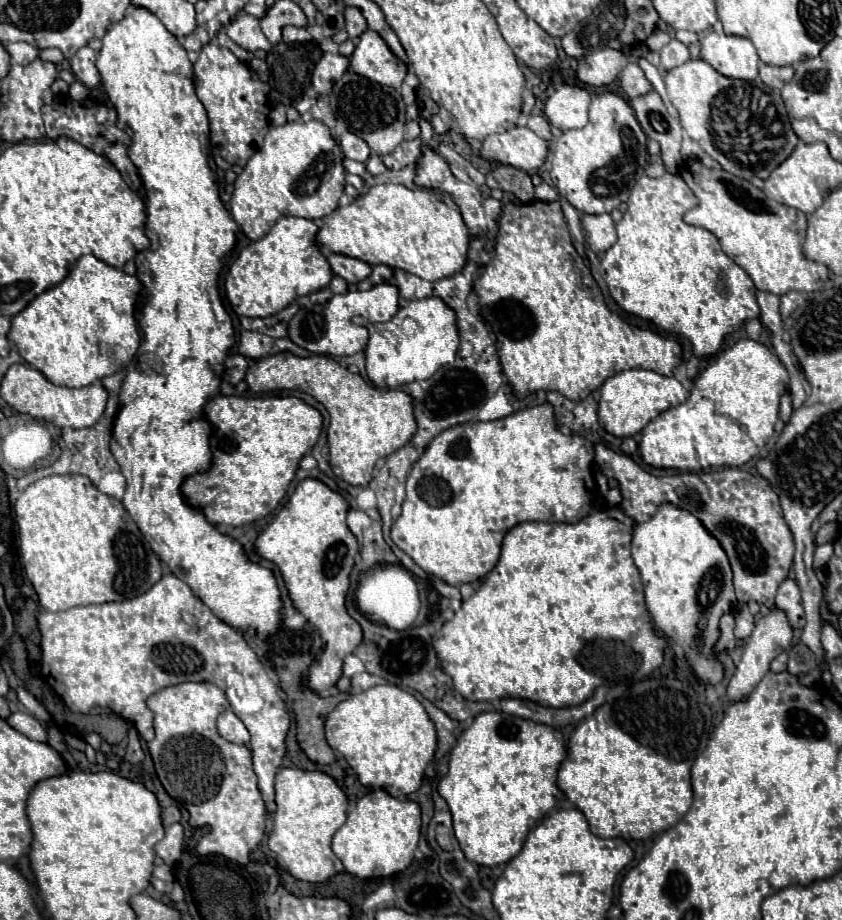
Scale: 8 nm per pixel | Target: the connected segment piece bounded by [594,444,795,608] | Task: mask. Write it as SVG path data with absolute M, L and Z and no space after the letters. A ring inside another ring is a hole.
M605 444L594 445L595 464L607 478L617 480L623 502L621 508L635 522L645 522L653 516L653 508L663 502L677 504L679 508L687 508L693 512L703 526L721 542L725 548L731 568L735 572L733 584L739 602L755 600L769 608L775 608L775 592L777 586L787 578L791 562L793 562L793 536L789 526L785 524L781 504L773 488L767 482L753 482L747 470L725 468L715 472L683 472L675 476L653 476L645 472L631 456L617 454ZM731 512L731 520L729 520ZM739 512L739 514L735 514Z

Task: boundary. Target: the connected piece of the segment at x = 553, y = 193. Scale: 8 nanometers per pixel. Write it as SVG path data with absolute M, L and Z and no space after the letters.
M539 184L537 188L535 188L535 198L537 200L543 200L543 202L553 202L553 200L557 200L559 198L559 194L557 194L557 190L555 188L551 188L549 184Z

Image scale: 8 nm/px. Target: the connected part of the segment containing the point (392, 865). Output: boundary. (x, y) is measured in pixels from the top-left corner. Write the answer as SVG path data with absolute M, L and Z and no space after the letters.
M385 788L365 794L349 812L347 822L333 836L333 852L345 870L357 878L385 878L404 871L414 860L421 836L421 808L411 800L397 800Z

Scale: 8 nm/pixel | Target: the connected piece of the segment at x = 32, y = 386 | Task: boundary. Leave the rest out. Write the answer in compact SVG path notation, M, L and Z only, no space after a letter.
M13 364L9 366L1 382L1 396L11 408L21 414L29 414L31 418L51 422L59 428L89 428L101 418L107 404L108 392L103 384L89 384L83 388L55 386L35 368L27 364Z

